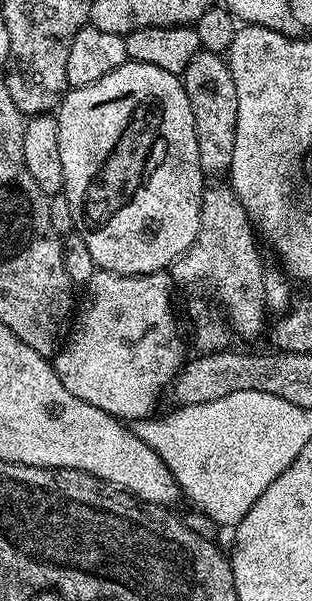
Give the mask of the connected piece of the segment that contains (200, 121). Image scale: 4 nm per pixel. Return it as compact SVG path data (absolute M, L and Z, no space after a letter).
M199 50L180 79L192 106L200 166L207 177L221 177L221 172L229 173L232 150L236 150L236 82L232 82L230 65L219 53Z

